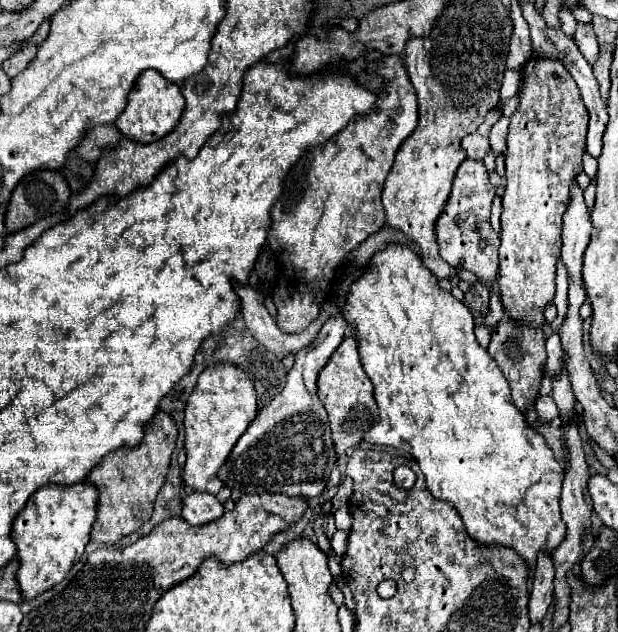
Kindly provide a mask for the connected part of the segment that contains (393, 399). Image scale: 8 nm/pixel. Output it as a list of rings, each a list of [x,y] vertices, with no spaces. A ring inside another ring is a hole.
[[[389,244],[371,256],[363,274],[349,286],[341,314],[355,328],[361,366],[373,382],[381,416],[377,426],[365,432],[363,442],[409,452],[419,462],[429,492],[457,508],[477,544],[509,546],[535,568],[537,554],[541,550],[551,554],[565,538],[559,508],[563,468],[545,438],[533,432],[515,408],[505,376],[473,334],[469,308],[439,286],[439,280],[409,246]]]

